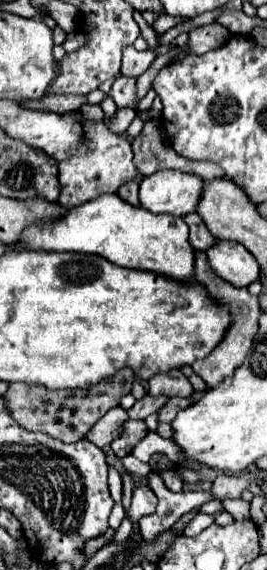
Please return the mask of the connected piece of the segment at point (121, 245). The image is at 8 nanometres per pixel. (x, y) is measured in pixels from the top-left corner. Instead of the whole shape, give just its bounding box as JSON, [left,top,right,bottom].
[22,195,194,281]

